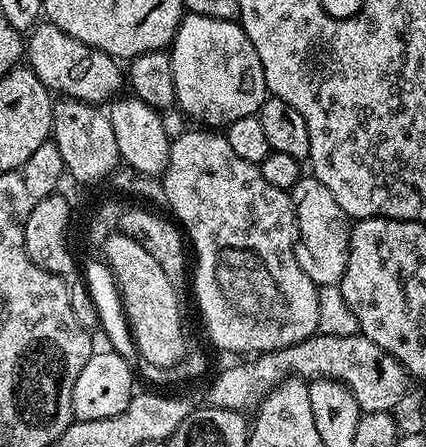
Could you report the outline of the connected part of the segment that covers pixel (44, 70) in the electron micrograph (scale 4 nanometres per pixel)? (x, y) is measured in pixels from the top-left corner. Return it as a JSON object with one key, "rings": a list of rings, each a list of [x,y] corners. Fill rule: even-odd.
{"rings":[[[37,24],[31,30],[30,36],[26,41],[27,68],[32,69],[34,75],[38,75],[38,79],[42,79],[44,86],[53,94],[100,105],[113,95],[119,94],[123,90],[120,88],[125,88],[125,70],[121,62],[110,54],[74,39],[74,35],[66,35],[66,31],[62,31],[56,25]]]}

